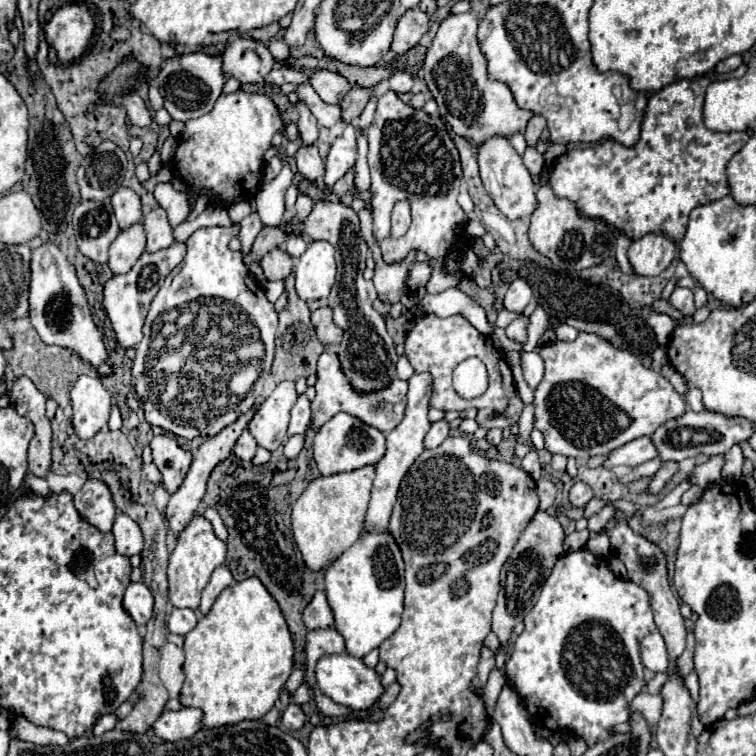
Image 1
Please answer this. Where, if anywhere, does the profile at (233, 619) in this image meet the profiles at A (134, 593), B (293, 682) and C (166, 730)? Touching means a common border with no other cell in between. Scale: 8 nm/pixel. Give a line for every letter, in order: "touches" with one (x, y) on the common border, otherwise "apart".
A: apart
B: touches (290, 673)
C: touches (199, 709)

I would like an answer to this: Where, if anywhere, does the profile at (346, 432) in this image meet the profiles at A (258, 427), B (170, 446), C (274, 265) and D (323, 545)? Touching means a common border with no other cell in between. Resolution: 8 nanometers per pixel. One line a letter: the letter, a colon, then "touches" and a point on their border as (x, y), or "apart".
A: apart
B: apart
C: apart
D: touches (348, 471)

